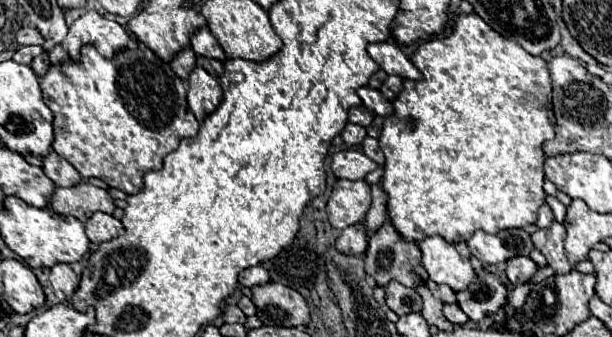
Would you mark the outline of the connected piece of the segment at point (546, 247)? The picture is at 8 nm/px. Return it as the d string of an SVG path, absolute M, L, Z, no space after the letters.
M556 220L548 228L536 230L532 234L534 246L546 256L548 266L554 268L556 274L568 274L572 270L572 264L568 262L564 252L564 238L566 238L566 230Z

